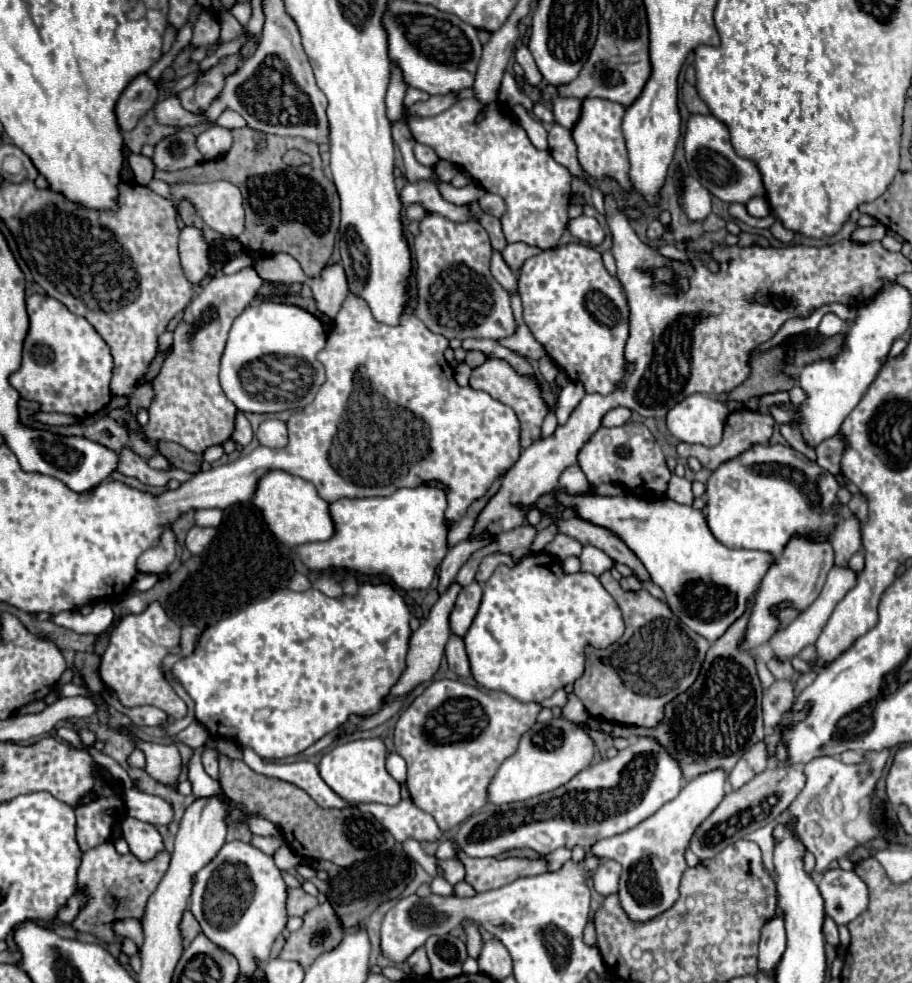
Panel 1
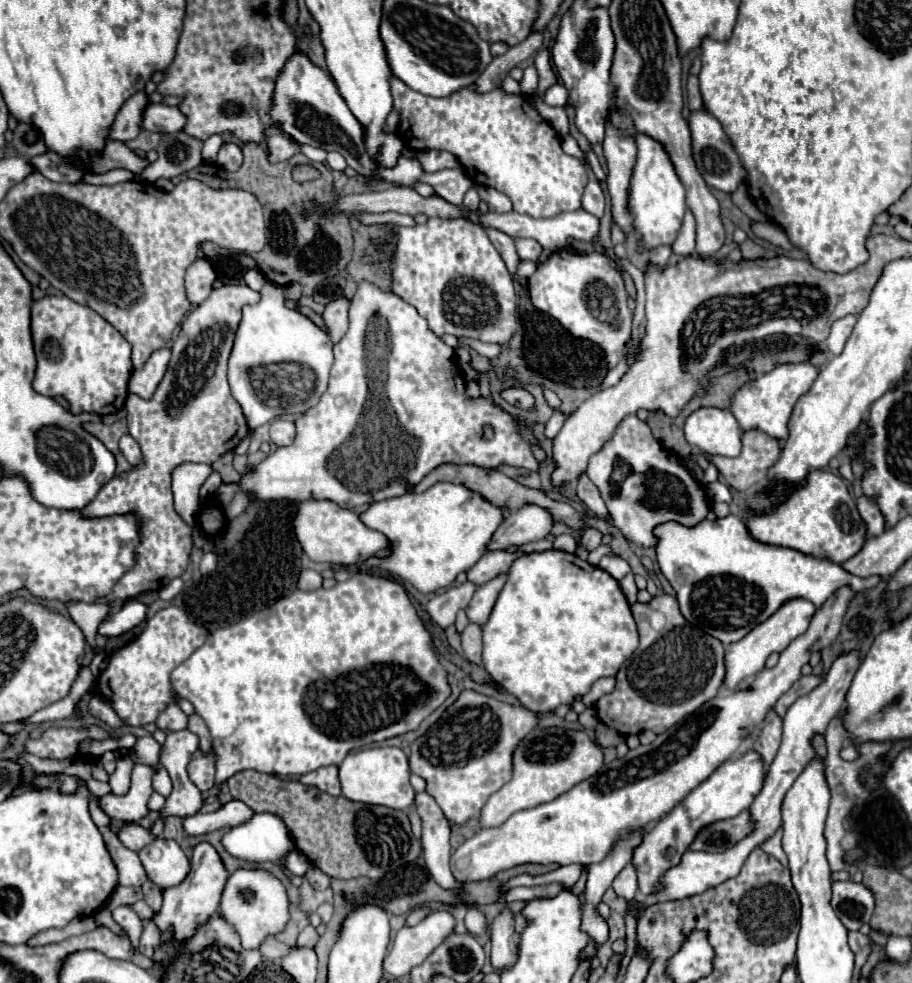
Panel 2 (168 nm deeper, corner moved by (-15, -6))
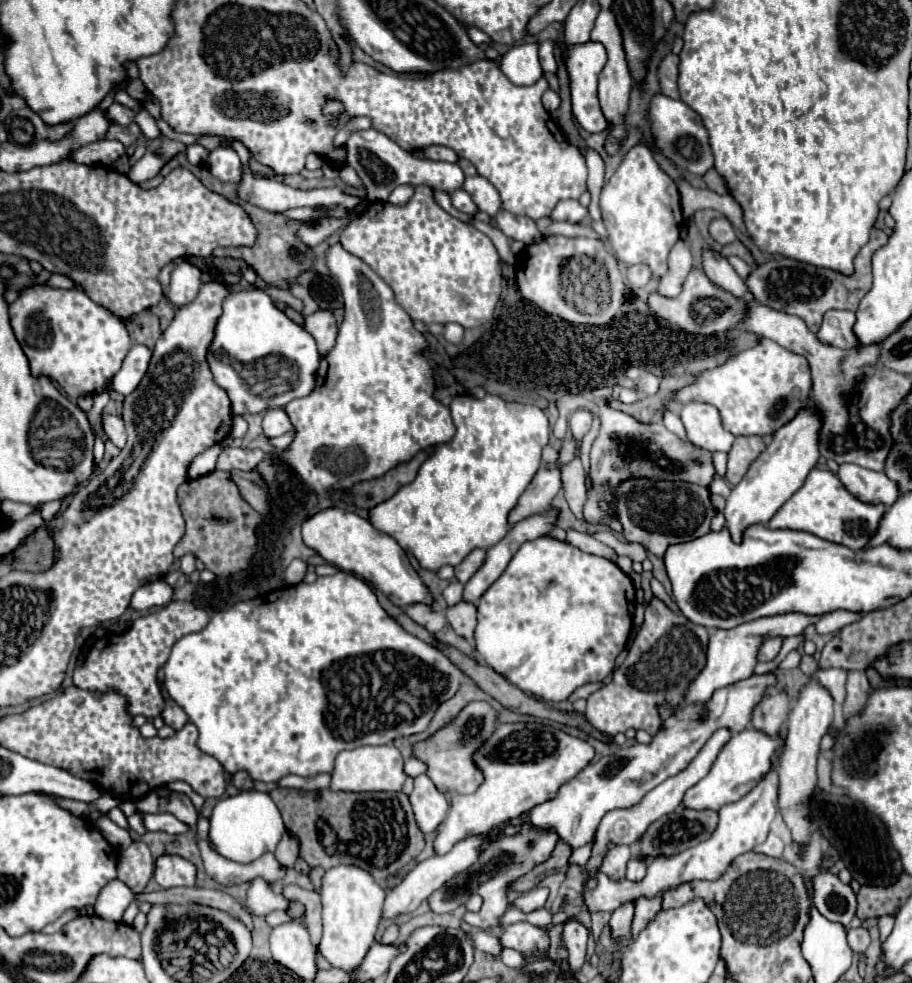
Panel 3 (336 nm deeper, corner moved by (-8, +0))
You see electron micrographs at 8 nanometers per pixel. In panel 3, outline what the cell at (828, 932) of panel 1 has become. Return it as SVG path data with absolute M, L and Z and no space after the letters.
M850 928L848 932L846 932L846 938L848 938L848 944L850 944L850 948L854 950L854 952L858 952L858 954L862 954L866 948L868 948L868 944L870 944L870 934L868 934L868 930L866 928Z

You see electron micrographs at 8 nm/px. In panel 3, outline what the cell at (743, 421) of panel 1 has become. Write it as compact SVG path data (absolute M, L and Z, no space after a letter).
M738 436L732 450L728 452L728 472L726 480L730 484L738 484L748 466L758 458L758 454L764 450L764 442L760 436Z

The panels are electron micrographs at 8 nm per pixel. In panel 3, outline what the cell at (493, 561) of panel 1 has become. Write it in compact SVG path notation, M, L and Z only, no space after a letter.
M482 548L472 550L458 566L454 566L456 578L458 578L462 584L466 584L466 582L480 570L480 566L484 564L484 560L486 560L486 552L484 552Z

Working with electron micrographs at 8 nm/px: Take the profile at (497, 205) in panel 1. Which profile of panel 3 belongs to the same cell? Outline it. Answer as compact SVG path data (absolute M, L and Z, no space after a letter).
M480 174L476 176L466 176L464 180L464 190L472 196L472 200L476 202L476 206L486 212L488 216L496 216L502 208L502 200L500 200L500 194L498 190Z

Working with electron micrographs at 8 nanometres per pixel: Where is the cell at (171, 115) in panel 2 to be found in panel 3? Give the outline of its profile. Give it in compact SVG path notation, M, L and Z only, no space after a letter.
M114 102L114 104L106 110L106 114L108 114L108 118L110 118L112 122L122 124L122 126L132 124L134 118L136 118L136 112L134 112L132 108L128 108L128 106L124 106L124 104L118 104L118 102Z

